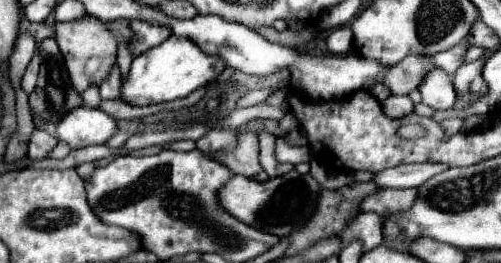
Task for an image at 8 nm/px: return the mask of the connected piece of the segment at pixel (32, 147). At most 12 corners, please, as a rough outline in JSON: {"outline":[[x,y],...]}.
{"outline":[[33,130],[29,152],[33,160],[45,158],[57,140],[47,132]]}

